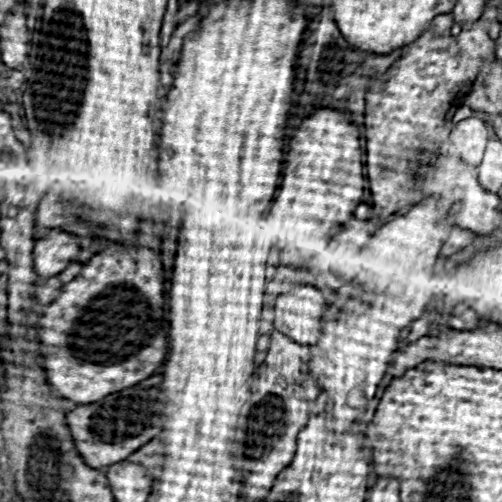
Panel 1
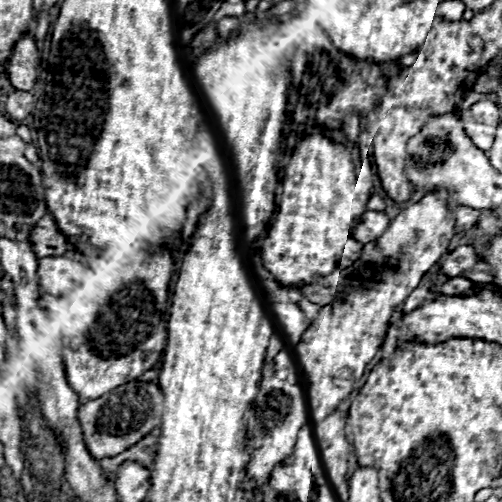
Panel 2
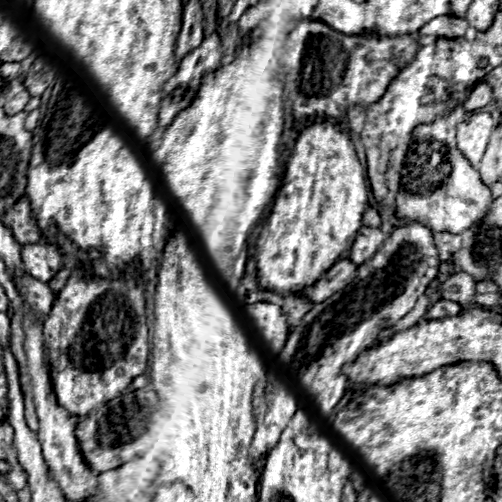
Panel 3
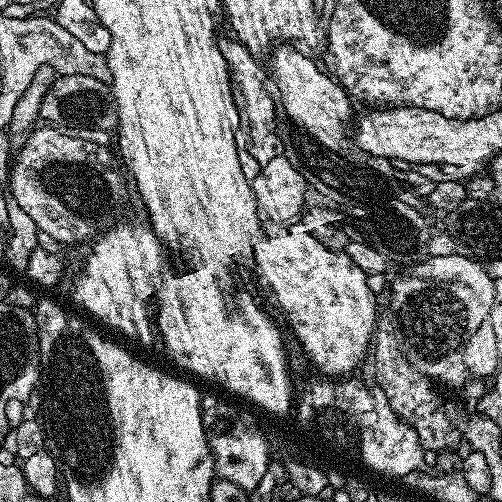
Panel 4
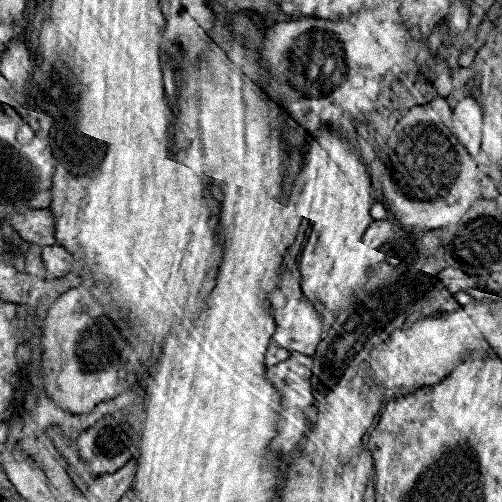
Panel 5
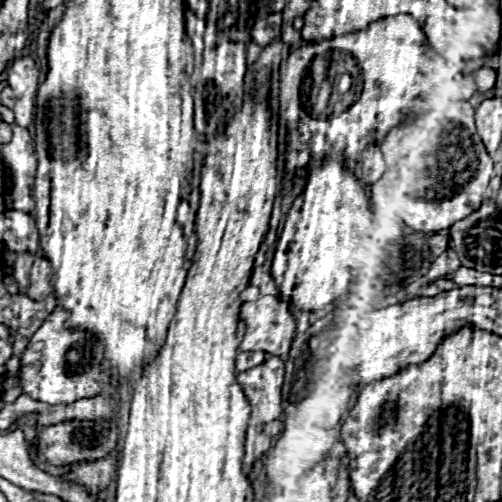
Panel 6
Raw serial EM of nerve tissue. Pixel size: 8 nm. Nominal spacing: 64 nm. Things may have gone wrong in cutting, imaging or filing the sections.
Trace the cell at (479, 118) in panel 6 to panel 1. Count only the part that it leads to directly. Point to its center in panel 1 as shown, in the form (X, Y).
(468, 141)

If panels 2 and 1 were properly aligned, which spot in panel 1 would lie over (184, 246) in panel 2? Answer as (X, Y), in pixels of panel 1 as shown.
(172, 250)

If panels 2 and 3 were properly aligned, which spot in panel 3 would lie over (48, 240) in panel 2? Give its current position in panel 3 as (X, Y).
(29, 225)

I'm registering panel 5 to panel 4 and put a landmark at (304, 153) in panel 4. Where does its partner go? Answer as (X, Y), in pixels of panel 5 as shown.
(334, 353)

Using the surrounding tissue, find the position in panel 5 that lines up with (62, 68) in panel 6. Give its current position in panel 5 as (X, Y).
(56, 57)

